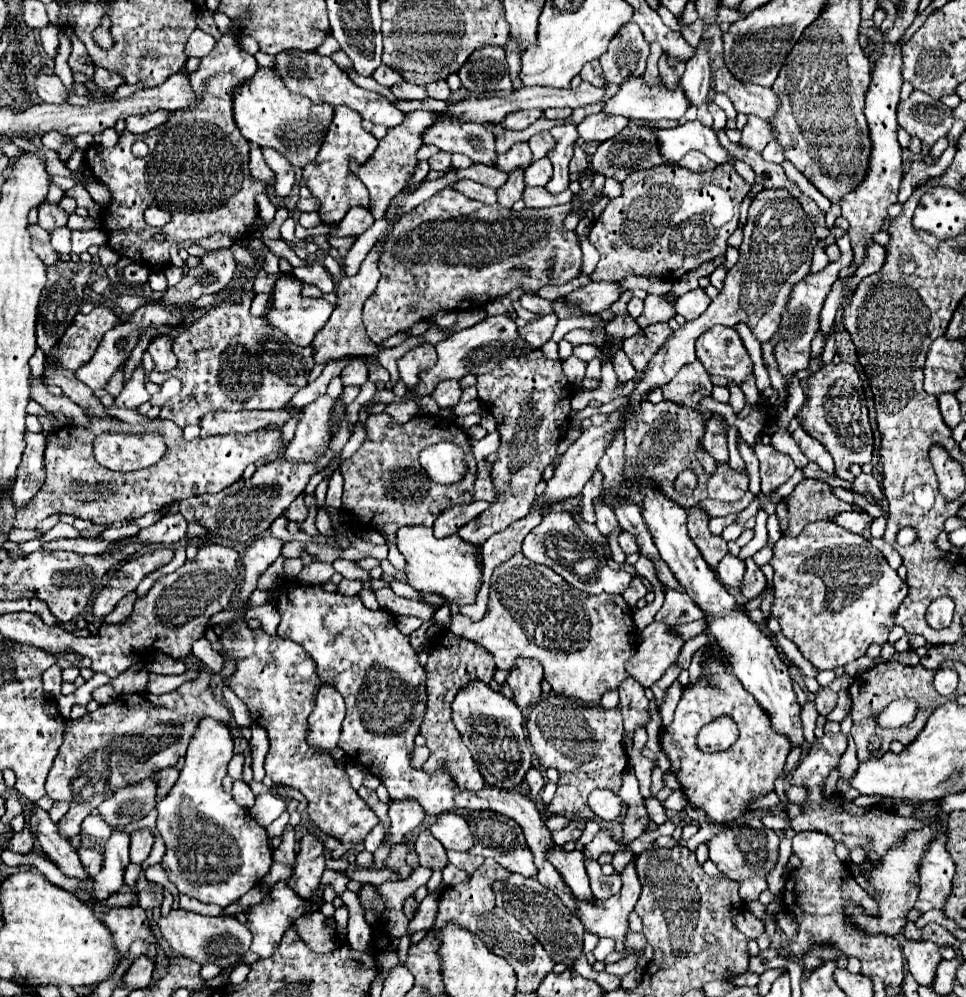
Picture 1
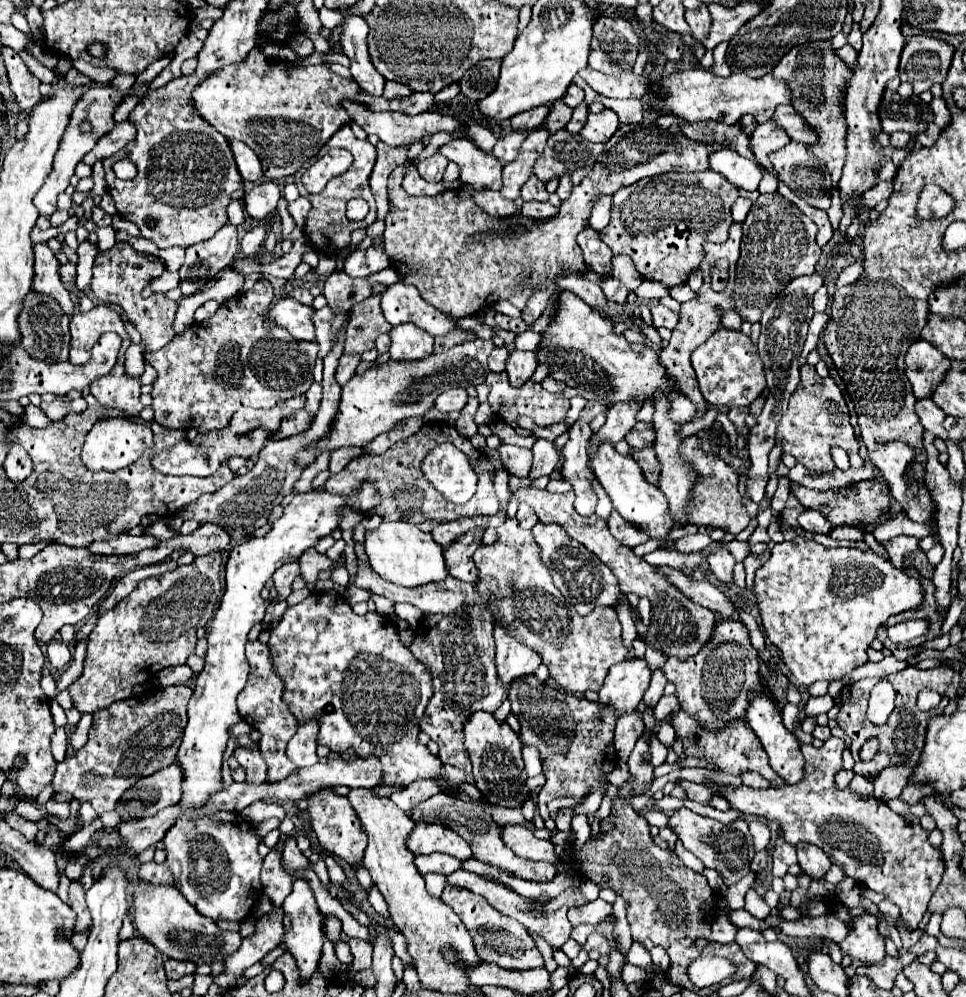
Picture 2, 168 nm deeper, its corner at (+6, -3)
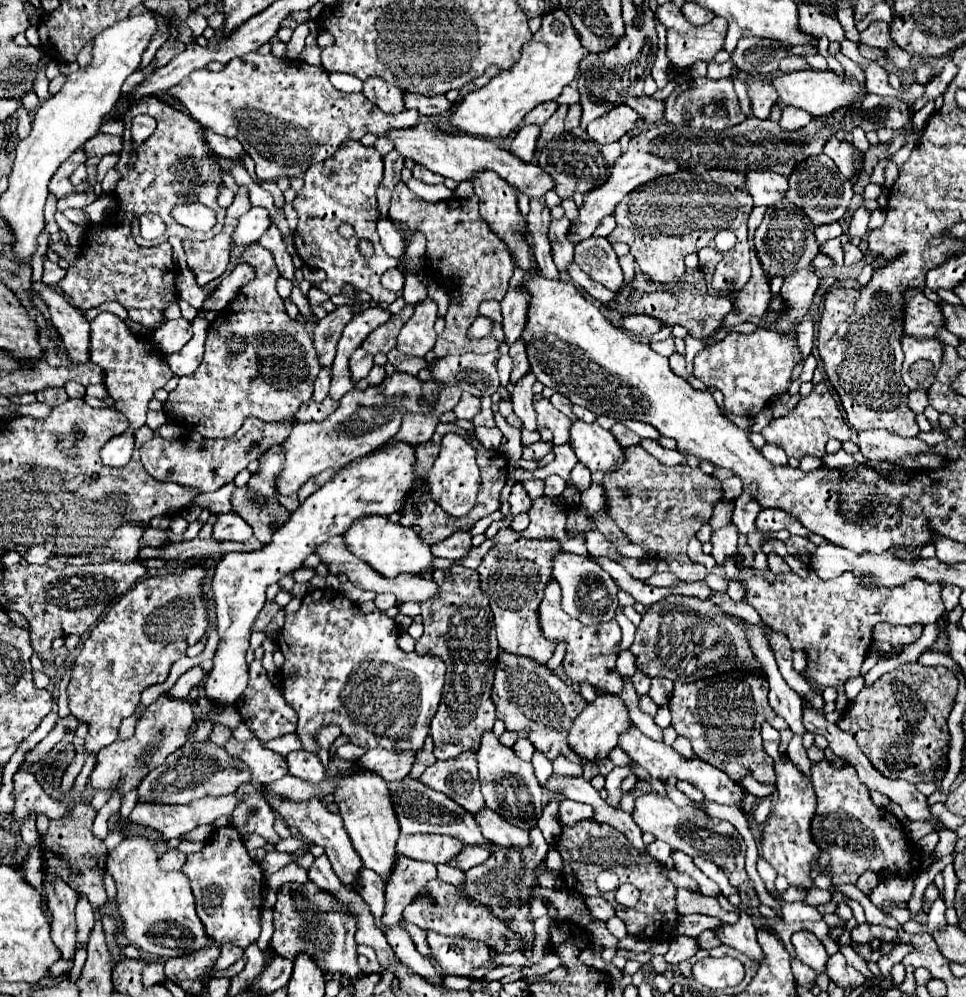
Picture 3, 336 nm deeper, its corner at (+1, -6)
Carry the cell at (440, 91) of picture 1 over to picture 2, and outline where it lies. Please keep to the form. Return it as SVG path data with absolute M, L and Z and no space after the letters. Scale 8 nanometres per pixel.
M254 49L236 65L222 67L198 83L192 91L194 107L226 139L246 143L260 159L262 173L270 181L294 175L306 161L314 159L326 145L330 135L352 123L340 103L354 101L370 107L370 111L398 111L418 115L434 105L432 93L414 93L408 99L370 97L360 91L352 79L334 75L326 65L292 65L288 61L270 61L262 51Z

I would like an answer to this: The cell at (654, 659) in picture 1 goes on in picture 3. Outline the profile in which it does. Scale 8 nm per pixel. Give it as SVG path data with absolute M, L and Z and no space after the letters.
M601 694L595 702L587 704L583 714L579 714L579 718L575 720L575 726L571 728L571 734L569 734L569 744L583 758L587 758L591 762L599 762L609 756L609 752L617 746L619 736L623 732L627 732L629 728L633 728L633 720L629 718L629 710L627 710L625 702L621 700L621 696L619 694Z

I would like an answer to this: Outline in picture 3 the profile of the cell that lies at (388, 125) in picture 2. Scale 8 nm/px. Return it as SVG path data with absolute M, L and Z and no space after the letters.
M419 122L413 128L389 130L385 136L395 144L395 150L399 154L403 154L405 158L411 158L413 162L423 164L431 172L443 174L445 178L453 178L457 182L469 180L477 170L493 170L501 178L505 178L511 186L523 190L529 198L541 198L547 190L553 190L551 178L539 166L515 158L513 154L499 148L495 142L491 142L487 138L477 138L477 136L469 136L469 134L441 132L437 126L425 124L425 122Z

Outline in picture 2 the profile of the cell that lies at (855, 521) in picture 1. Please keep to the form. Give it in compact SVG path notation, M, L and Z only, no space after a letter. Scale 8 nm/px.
M810 509L798 517L798 525L808 533L812 533L812 531L814 533L828 533L832 529L832 523L824 515L820 515L818 511L810 511Z

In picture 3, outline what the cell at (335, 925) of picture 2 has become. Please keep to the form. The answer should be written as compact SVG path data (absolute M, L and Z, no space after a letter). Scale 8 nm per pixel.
M285 884L279 888L277 902L273 908L275 914L275 934L273 934L273 950L279 956L295 958L295 954L307 952L311 954L319 966L323 964L325 972L343 972L345 978L355 978L361 970L357 966L355 952L355 922L351 922L351 914L331 898L331 894L319 890L319 886L309 884L307 888L293 888L293 884Z

